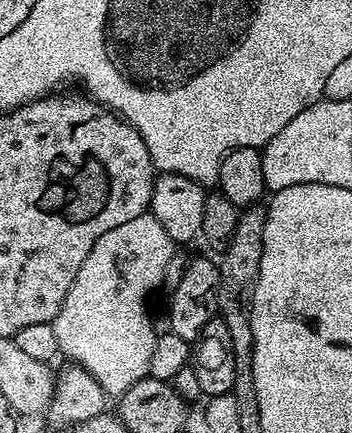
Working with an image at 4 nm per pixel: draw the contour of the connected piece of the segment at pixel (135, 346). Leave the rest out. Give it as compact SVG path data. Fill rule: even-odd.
M144 214L132 218L122 226L113 226L113 230L101 234L97 242L93 242L93 250L89 250L89 258L81 262L81 270L77 270L77 278L73 278L73 286L69 286L69 294L65 294L65 302L61 302L61 310L53 321L53 334L57 334L60 353L68 361L80 364L97 382L101 382L103 391L108 397L122 396L129 386L141 382L149 375L149 358L153 358L153 346L157 329L151 325L151 316L147 313L147 299L151 291L169 276L169 262L176 259L177 246L165 234L165 226L157 222L157 218Z

